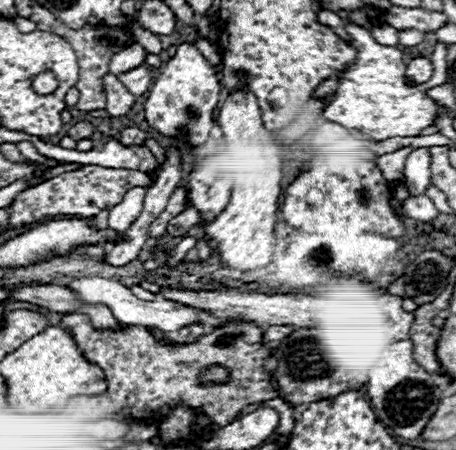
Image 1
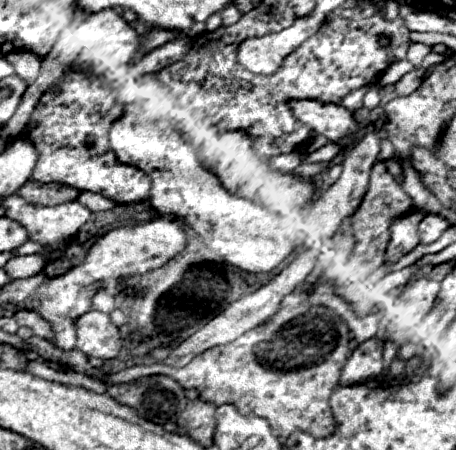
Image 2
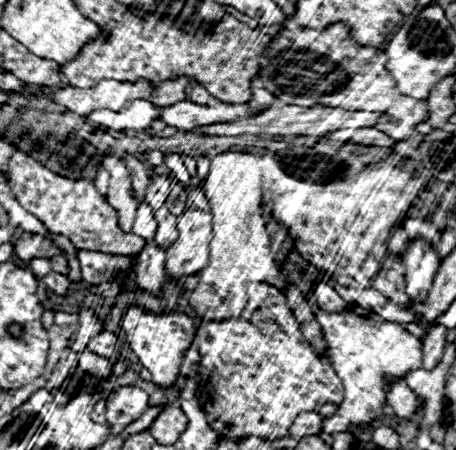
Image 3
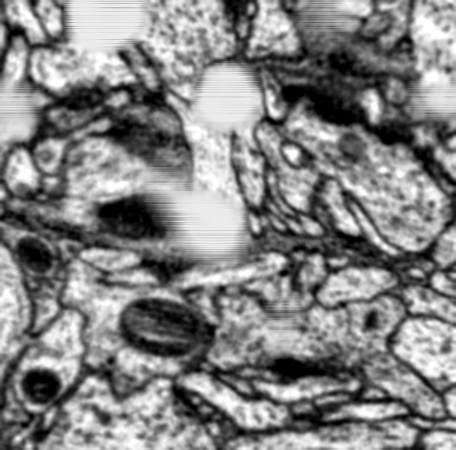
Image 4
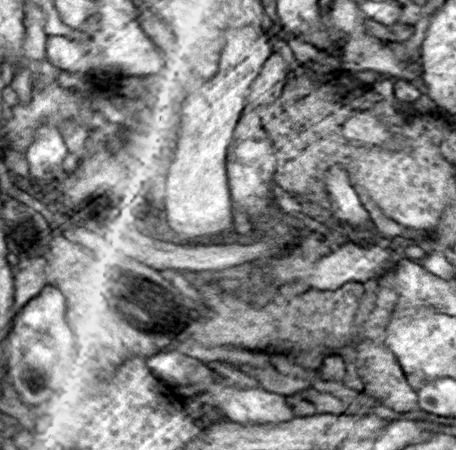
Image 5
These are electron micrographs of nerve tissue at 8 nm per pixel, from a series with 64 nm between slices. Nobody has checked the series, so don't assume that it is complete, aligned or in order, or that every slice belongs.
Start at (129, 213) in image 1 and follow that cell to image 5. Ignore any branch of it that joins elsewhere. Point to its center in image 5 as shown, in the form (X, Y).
(346, 206)

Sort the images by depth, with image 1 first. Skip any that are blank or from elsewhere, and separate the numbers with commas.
1, 3, 4, 5, 2

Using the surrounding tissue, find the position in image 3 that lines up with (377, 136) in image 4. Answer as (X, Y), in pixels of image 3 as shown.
(70, 245)

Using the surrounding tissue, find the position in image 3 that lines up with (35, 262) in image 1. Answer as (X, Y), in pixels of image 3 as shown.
(42, 124)

